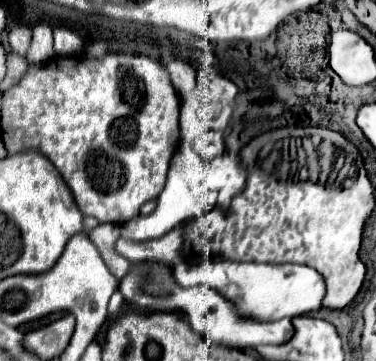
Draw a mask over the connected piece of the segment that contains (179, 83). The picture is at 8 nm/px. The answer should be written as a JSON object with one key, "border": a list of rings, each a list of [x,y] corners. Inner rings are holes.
{"border":[[[175,59],[175,61],[169,61],[165,65],[165,69],[169,71],[171,83],[173,83],[173,87],[177,89],[179,95],[185,95],[195,87],[195,69],[191,65]]]}

